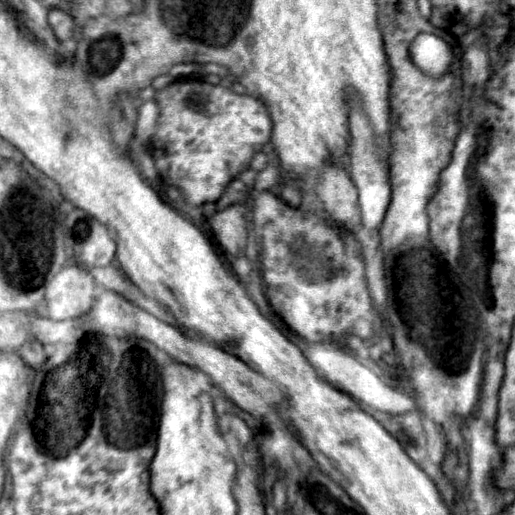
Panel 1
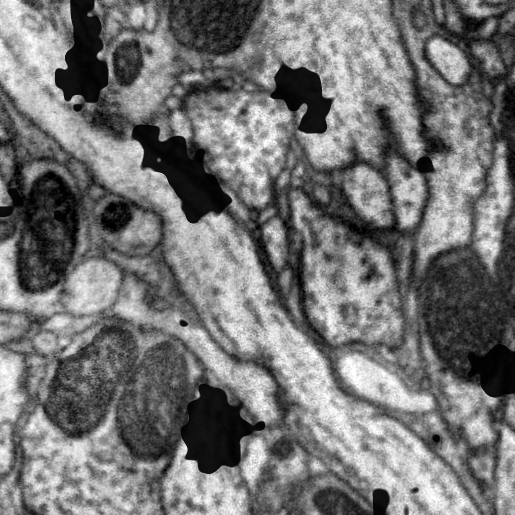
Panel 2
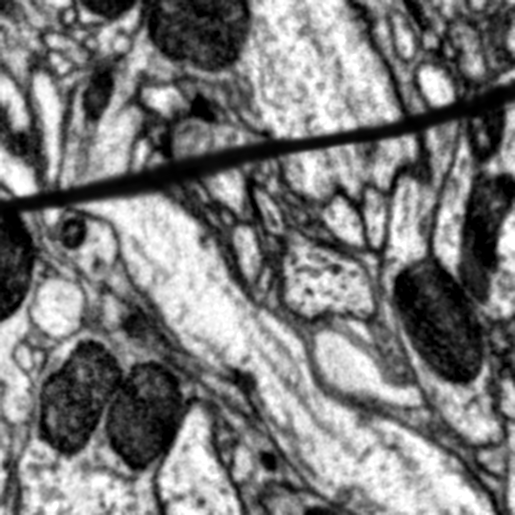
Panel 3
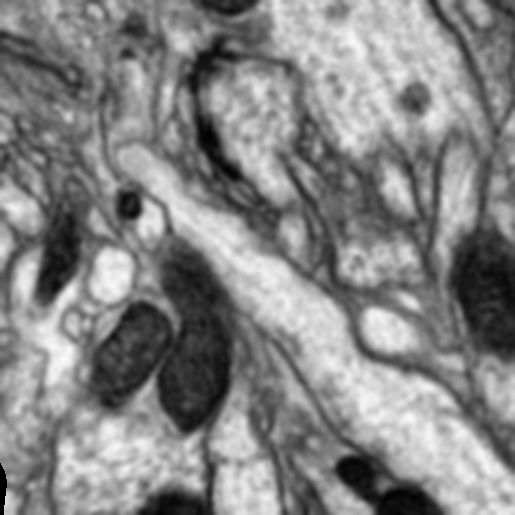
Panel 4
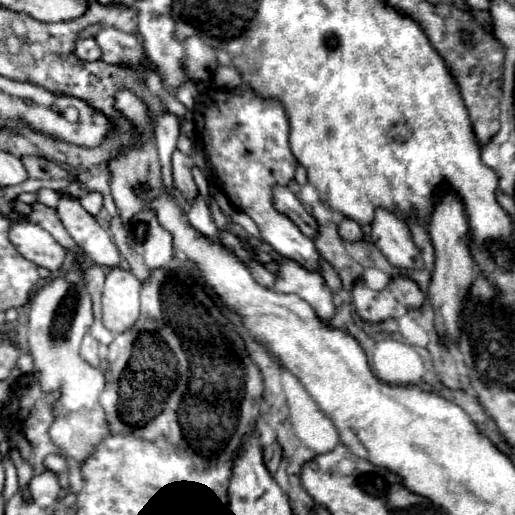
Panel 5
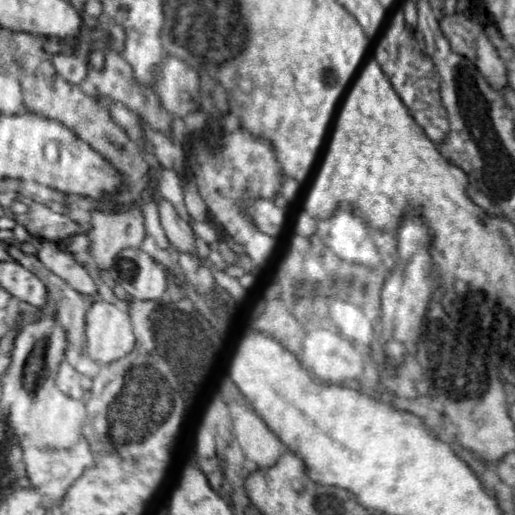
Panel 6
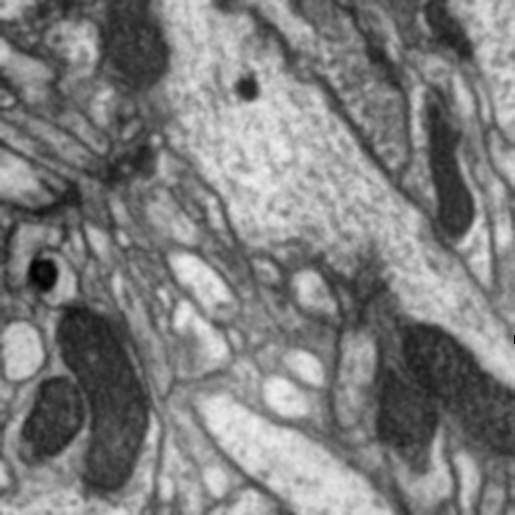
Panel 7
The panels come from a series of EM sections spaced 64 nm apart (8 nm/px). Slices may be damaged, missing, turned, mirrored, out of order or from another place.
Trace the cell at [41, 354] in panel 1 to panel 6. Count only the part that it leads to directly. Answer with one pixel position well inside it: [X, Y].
[69, 380]

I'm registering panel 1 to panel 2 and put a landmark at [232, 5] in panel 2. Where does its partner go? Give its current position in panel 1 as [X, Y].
[228, 4]

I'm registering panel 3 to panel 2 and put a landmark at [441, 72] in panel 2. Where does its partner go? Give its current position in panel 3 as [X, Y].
[426, 101]

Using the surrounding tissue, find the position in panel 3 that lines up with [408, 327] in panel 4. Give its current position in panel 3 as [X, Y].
[358, 355]

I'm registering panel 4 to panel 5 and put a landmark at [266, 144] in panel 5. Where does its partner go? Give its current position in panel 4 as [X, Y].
[270, 107]

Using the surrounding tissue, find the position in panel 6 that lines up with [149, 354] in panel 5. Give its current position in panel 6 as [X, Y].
[141, 387]

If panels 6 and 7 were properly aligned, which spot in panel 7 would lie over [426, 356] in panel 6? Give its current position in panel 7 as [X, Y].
[378, 398]

